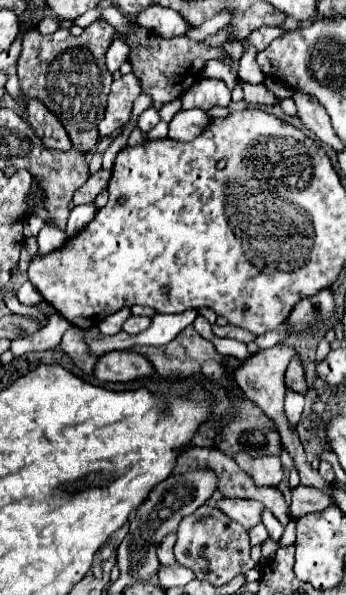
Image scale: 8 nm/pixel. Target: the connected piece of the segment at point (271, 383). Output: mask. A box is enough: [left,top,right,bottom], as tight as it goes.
[234,346,328,488]

